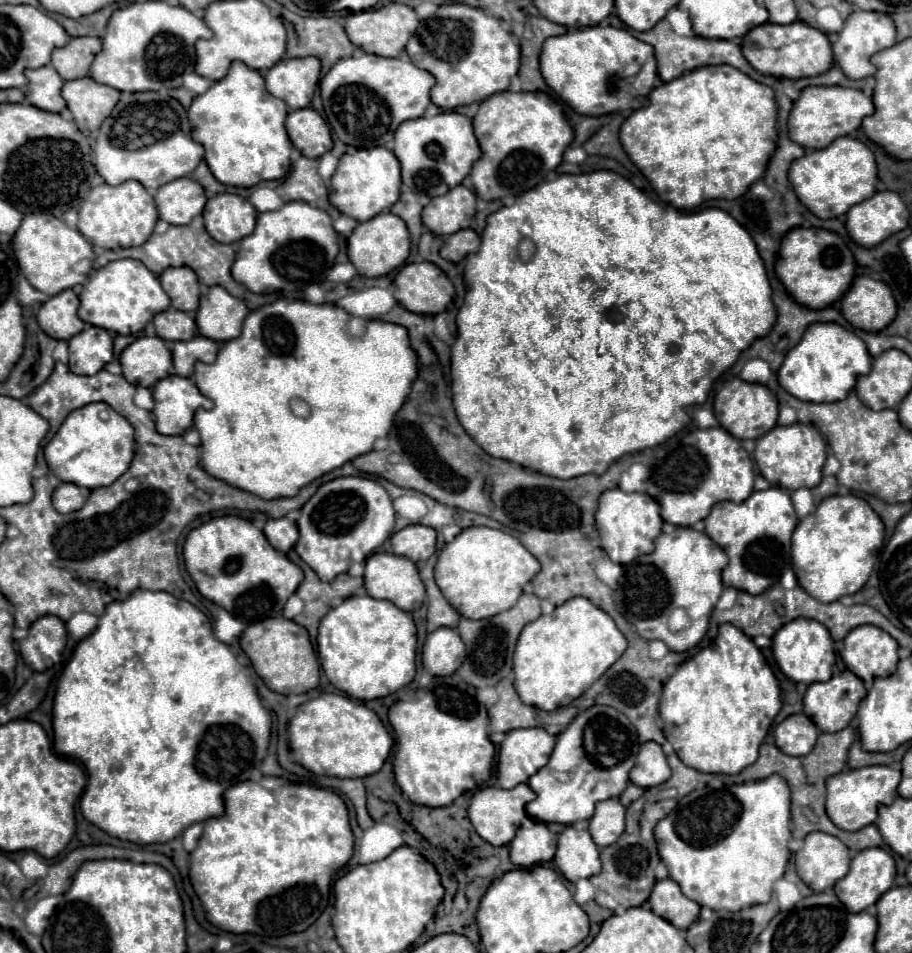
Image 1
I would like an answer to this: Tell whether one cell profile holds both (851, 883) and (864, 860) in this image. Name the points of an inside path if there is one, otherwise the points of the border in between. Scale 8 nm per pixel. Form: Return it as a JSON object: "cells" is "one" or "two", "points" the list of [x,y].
{"cells":"one","points":[[856,870]]}

